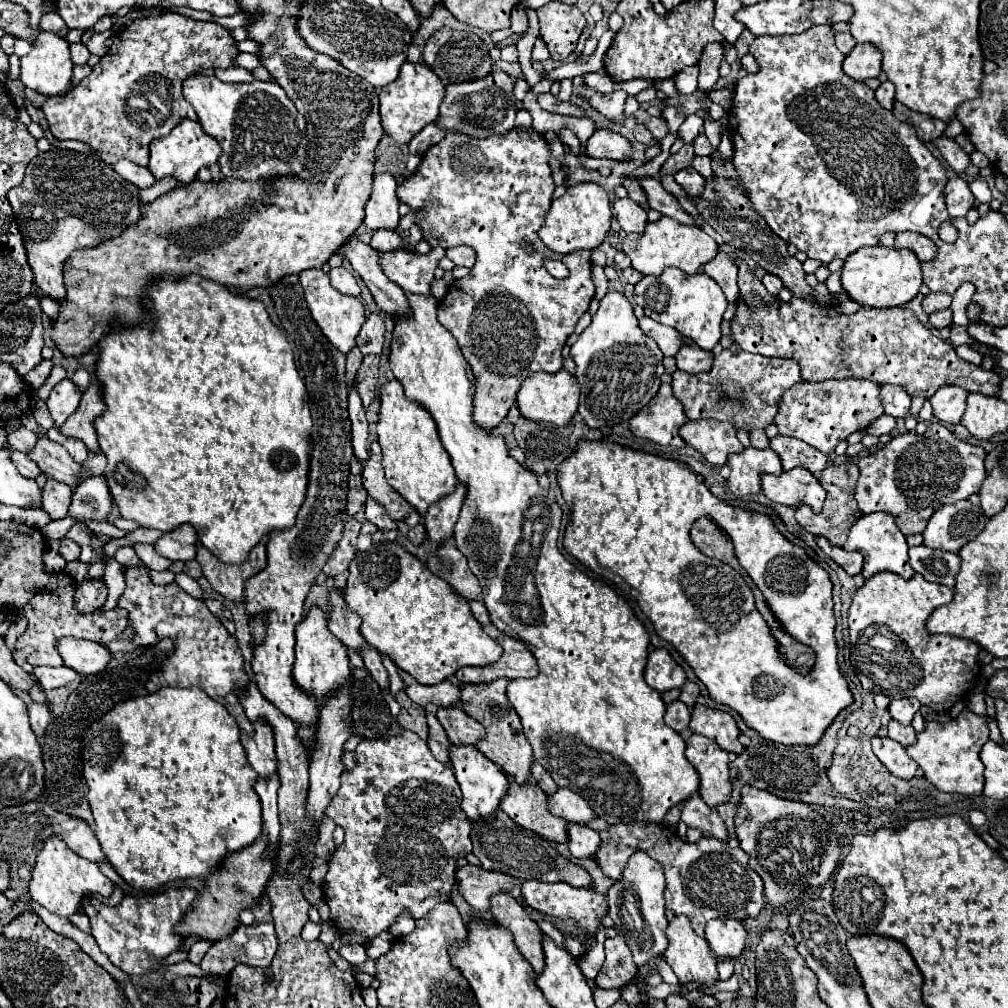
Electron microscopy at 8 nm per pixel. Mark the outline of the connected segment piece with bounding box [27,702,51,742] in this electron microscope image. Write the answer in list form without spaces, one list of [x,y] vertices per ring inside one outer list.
[[[31,702],[27,708],[29,708],[29,718],[31,718],[31,728],[37,732],[39,742],[43,742],[41,738],[49,724],[49,718],[51,718],[49,708],[47,708],[47,704],[39,704],[39,702]]]

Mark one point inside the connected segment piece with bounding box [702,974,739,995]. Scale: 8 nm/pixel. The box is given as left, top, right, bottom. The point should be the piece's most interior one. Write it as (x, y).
(730, 985)

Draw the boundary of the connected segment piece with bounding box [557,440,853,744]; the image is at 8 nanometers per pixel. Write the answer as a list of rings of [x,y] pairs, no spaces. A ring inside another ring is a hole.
[[[579,440],[577,450],[563,460],[563,464],[559,464],[557,482],[563,490],[567,506],[571,508],[571,522],[567,524],[563,538],[567,552],[597,572],[600,578],[619,584],[620,588],[639,601],[638,605],[653,622],[659,638],[671,642],[679,650],[717,704],[737,710],[745,724],[767,740],[779,744],[817,744],[821,740],[835,716],[853,702],[853,696],[843,674],[839,672],[837,644],[833,630],[829,630],[835,626],[829,574],[819,564],[809,560],[803,548],[791,544],[767,514],[729,506],[713,496],[687,464],[645,454],[615,442]],[[701,516],[715,520],[715,524],[729,534],[741,566],[749,570],[747,574],[757,588],[761,588],[781,626],[797,642],[803,642],[815,650],[817,662],[807,676],[787,670],[787,664],[779,660],[777,644],[769,632],[769,626],[755,608],[745,608],[745,596],[737,596],[741,576],[731,566],[707,558],[697,550],[695,544],[691,544],[689,530]]]

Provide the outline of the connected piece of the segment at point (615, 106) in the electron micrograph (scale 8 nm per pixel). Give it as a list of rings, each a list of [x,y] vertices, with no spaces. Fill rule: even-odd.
[[[587,90],[585,96],[589,98],[591,106],[595,110],[599,110],[603,116],[607,116],[611,122],[623,122],[623,106],[625,106],[625,98],[627,98],[627,92],[625,90],[617,90],[617,92],[611,92],[611,94],[599,94],[595,90]]]

